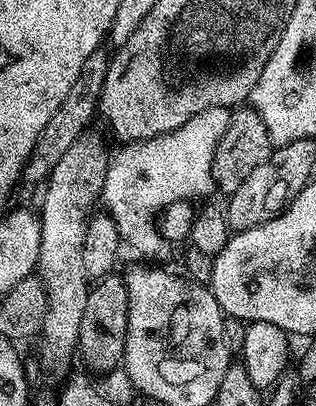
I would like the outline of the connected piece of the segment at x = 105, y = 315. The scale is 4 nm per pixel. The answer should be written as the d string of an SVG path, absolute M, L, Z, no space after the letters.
M120 274L103 276L89 287L86 311L78 326L78 356L84 359L83 367L96 374L121 367L128 329L128 285Z

